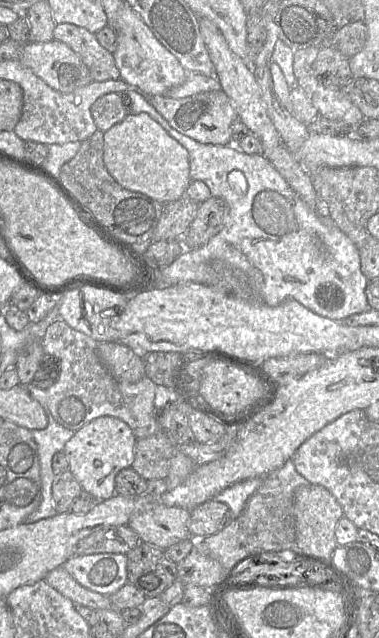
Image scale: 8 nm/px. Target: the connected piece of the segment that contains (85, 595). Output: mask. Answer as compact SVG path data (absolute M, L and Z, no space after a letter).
M63 566L49 572L44 580L74 604L80 604L97 611L113 607L109 596L83 587Z

